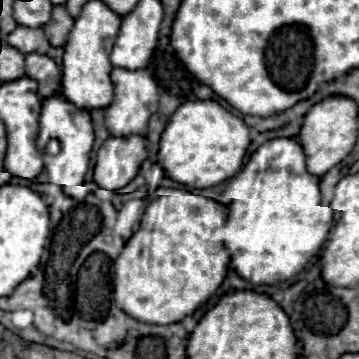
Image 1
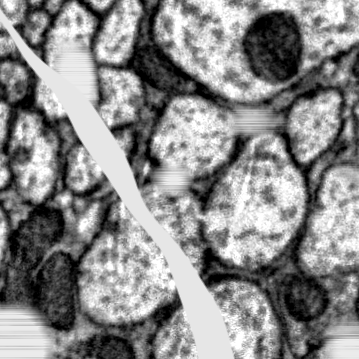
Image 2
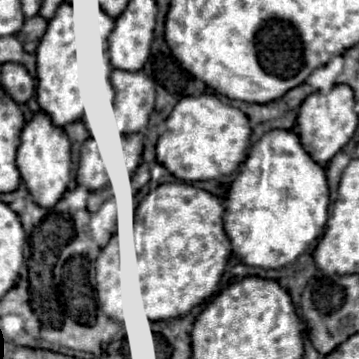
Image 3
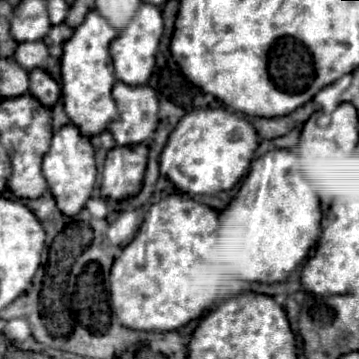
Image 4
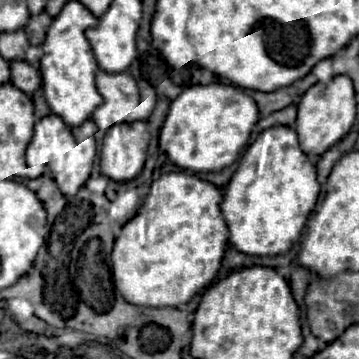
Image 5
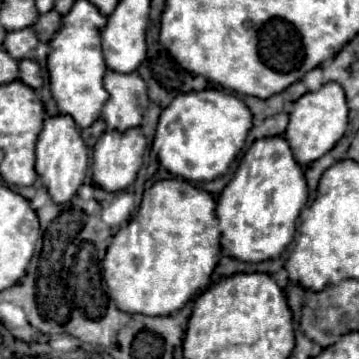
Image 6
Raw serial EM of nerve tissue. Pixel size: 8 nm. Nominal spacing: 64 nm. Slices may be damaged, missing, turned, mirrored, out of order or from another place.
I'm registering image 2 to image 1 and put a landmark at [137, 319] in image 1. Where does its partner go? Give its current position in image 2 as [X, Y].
[100, 319]

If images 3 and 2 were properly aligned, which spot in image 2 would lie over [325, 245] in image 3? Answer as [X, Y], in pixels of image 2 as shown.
[301, 250]

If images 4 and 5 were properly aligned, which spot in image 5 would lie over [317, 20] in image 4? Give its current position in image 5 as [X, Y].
[296, 0]

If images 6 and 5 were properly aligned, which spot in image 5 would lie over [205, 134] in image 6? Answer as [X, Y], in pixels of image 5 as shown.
[213, 130]

